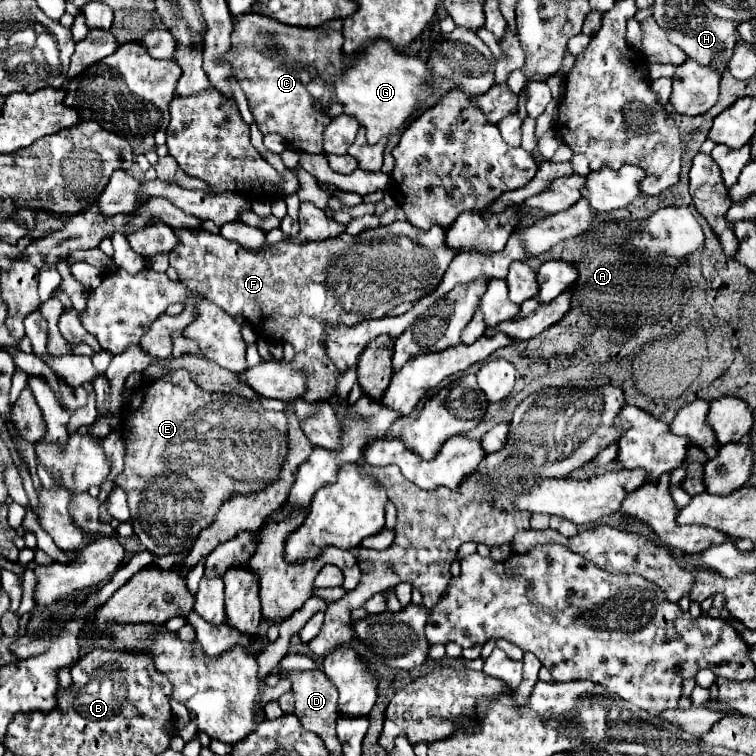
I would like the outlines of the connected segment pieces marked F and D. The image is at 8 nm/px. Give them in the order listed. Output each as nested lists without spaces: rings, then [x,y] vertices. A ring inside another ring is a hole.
[[[394,221],[390,225],[380,225],[374,229],[364,229],[358,235],[340,233],[338,237],[328,237],[324,241],[312,241],[304,245],[296,245],[292,241],[280,241],[276,245],[266,245],[256,251],[248,251],[237,242],[228,240],[220,234],[212,234],[204,229],[174,229],[180,245],[170,253],[170,265],[178,271],[178,277],[190,287],[204,293],[210,301],[222,307],[232,317],[242,315],[248,325],[254,329],[258,339],[266,343],[290,343],[296,351],[294,365],[296,369],[306,369],[312,377],[312,391],[306,391],[302,399],[308,401],[328,401],[336,393],[336,385],[340,379],[340,369],[328,361],[324,351],[324,333],[332,325],[358,325],[366,319],[386,317],[390,309],[408,301],[416,301],[428,291],[432,291],[448,269],[452,257],[456,255],[452,249],[442,245],[446,231],[442,227],[432,227],[430,231],[422,231],[408,221]],[[406,237],[414,245],[430,251],[430,253],[386,253],[386,241]]]
[[[314,669],[314,671],[284,671],[282,677],[292,681],[292,691],[296,695],[294,715],[300,719],[304,729],[318,733],[330,751],[342,751],[340,741],[336,737],[336,729],[334,729],[336,719],[338,719],[338,691],[336,691],[336,687],[326,679],[326,675],[320,669]]]

